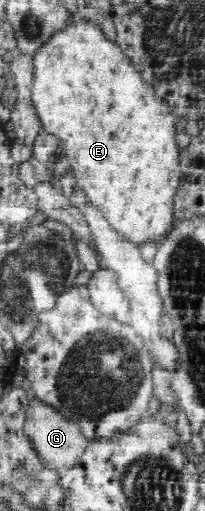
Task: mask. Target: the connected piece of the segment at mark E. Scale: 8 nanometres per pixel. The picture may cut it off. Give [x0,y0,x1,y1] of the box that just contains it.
[30,20,180,247]

